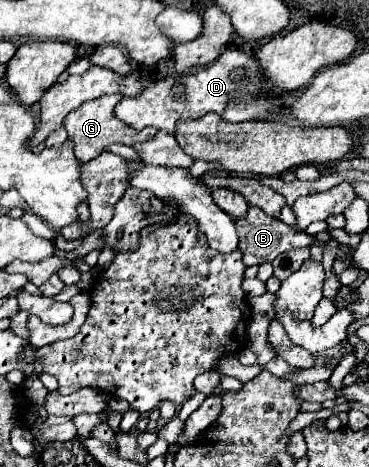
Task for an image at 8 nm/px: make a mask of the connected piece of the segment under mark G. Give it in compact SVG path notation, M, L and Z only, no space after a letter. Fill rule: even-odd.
M108 94L108 96L100 96L96 100L90 100L90 102L84 102L80 106L80 110L74 110L70 112L66 118L64 118L64 128L68 132L68 138L74 142L74 152L76 152L76 158L82 160L82 162L88 162L92 158L96 158L104 146L116 142L116 144L134 144L134 142L146 142L150 140L158 130L154 127L146 127L140 132L130 132L130 126L120 122L116 116L114 116L114 106L122 100L120 94Z

